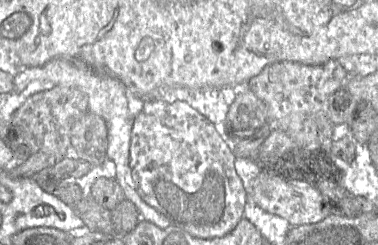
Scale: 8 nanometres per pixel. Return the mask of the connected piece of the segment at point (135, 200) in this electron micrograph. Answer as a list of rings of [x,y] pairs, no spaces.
[[[55,58],[42,66],[26,67],[22,69],[24,75],[36,75],[36,79],[51,81],[54,84],[53,87],[77,88],[88,96],[88,111],[102,117],[106,122],[108,135],[107,157],[115,163],[115,179],[123,189],[126,198],[137,207],[140,216],[144,220],[162,229],[169,227],[171,225],[170,220],[143,201],[130,178],[130,143],[134,116],[130,113],[128,108],[126,86],[114,77],[92,71],[87,68],[83,62],[74,62],[67,58]]]

